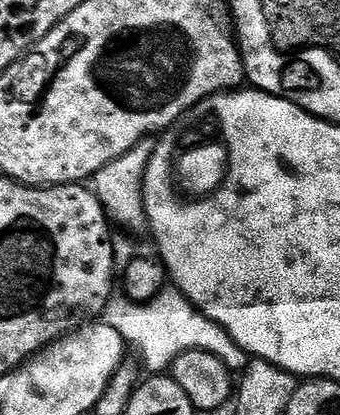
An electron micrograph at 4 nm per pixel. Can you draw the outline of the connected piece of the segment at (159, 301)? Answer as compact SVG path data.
M163 287L142 302L123 295L112 295L107 298L99 317L103 323L121 333L124 344L128 348L133 347L148 367L148 372L155 375L162 374L178 355L189 350L213 353L227 366L242 364L247 355L219 323L196 310L175 287Z

